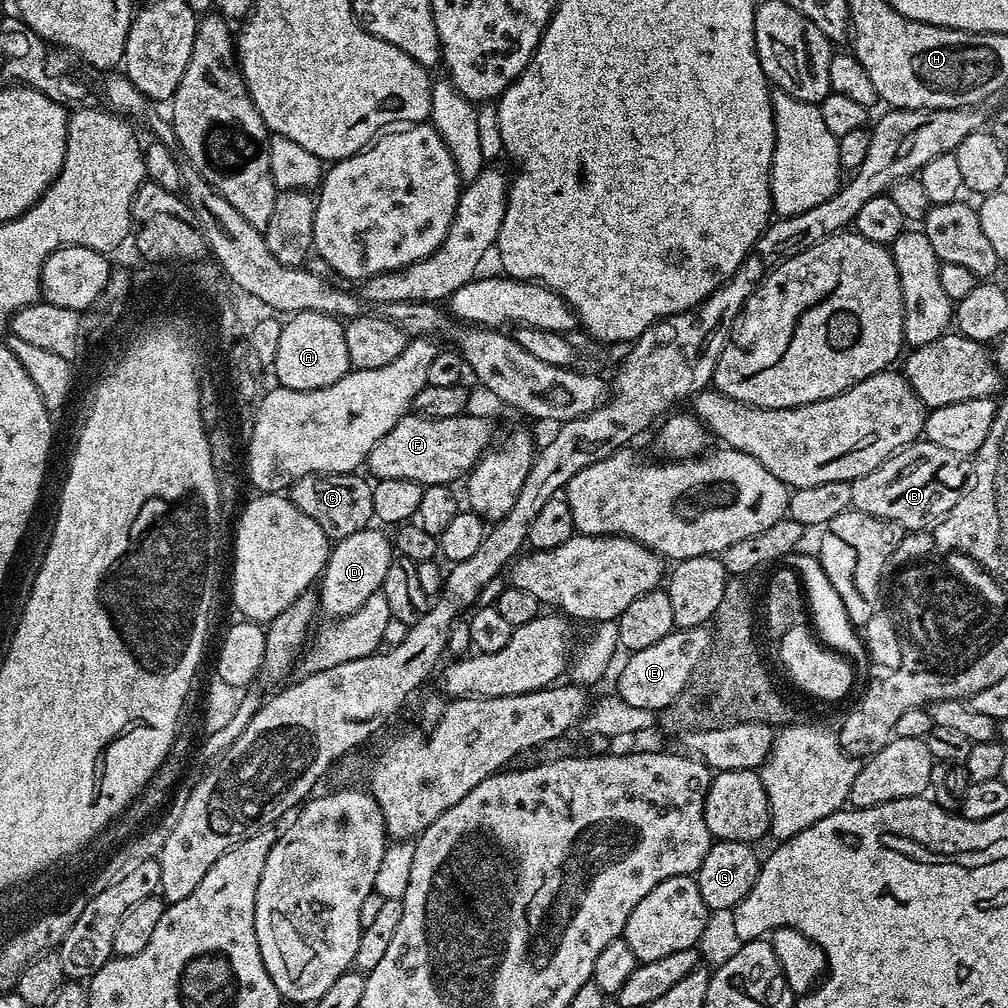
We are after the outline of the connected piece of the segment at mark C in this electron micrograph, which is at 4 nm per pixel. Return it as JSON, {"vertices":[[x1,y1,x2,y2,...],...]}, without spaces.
{"vertices":[[315,472,306,478,298,478,298,482,287,489,286,495,306,518,314,518,314,522,322,526,332,542,358,534,358,530,369,527,374,520,372,484,356,472]]}

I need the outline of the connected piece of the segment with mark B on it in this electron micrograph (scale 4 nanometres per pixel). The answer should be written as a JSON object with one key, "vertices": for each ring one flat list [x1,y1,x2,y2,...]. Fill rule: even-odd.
{"vertices":[[921,438,882,462,878,470,870,470,870,474,862,474,862,478,851,481,852,508,899,524,904,530,927,529,944,517,964,495,970,480,969,465,967,468,964,464,967,464,965,457,942,450,942,446,934,446]]}

